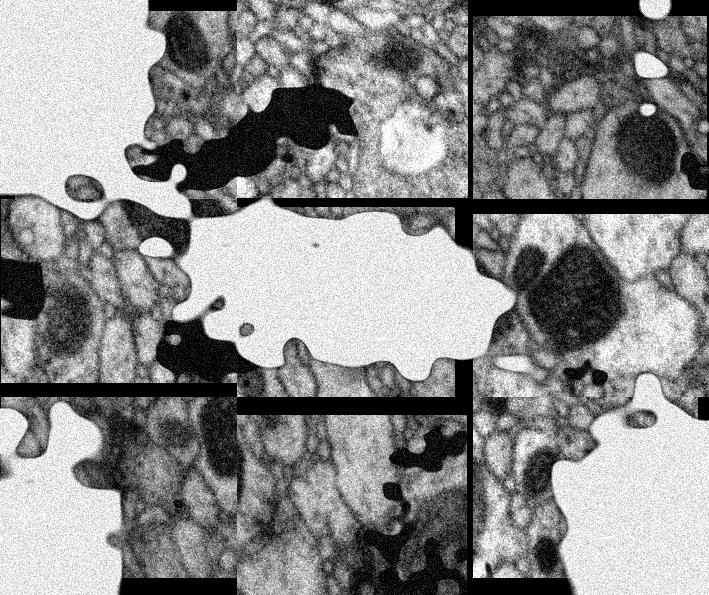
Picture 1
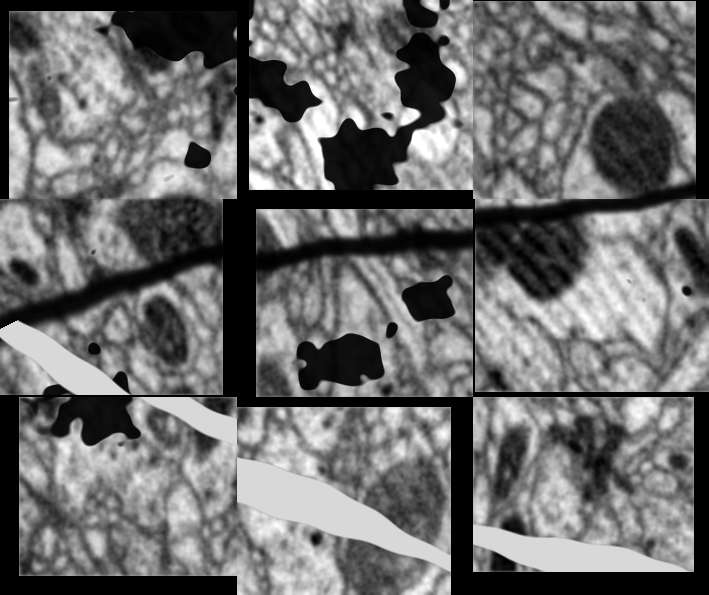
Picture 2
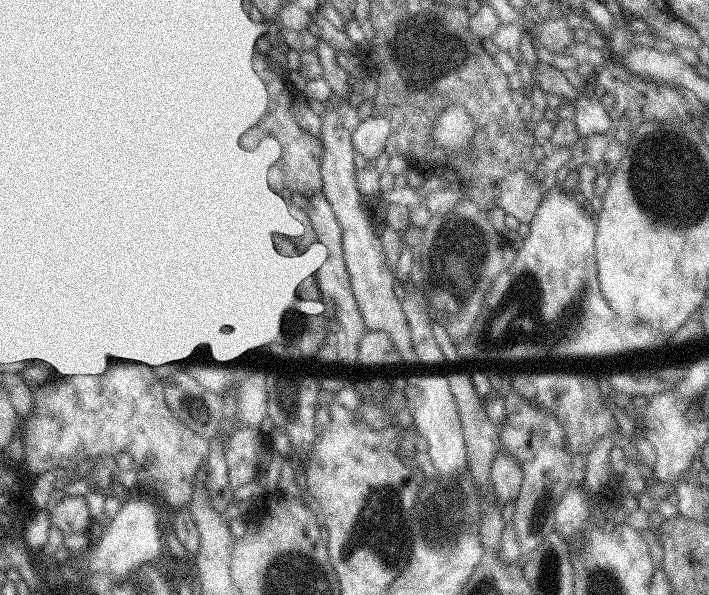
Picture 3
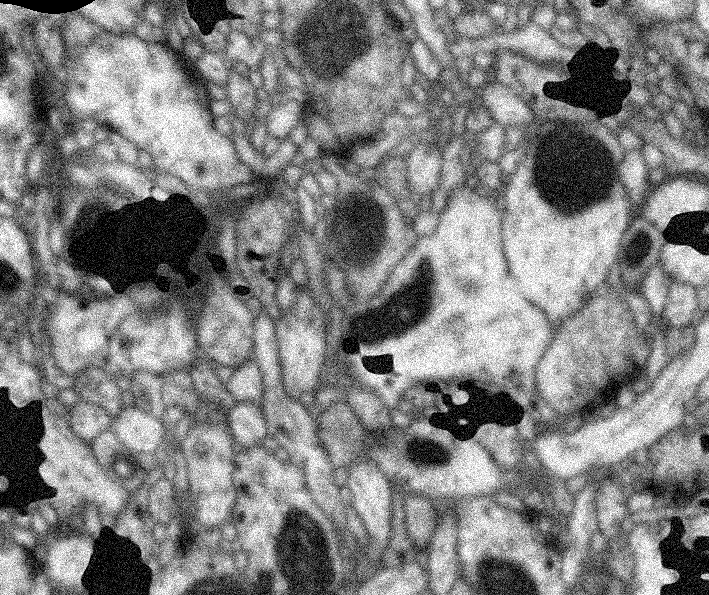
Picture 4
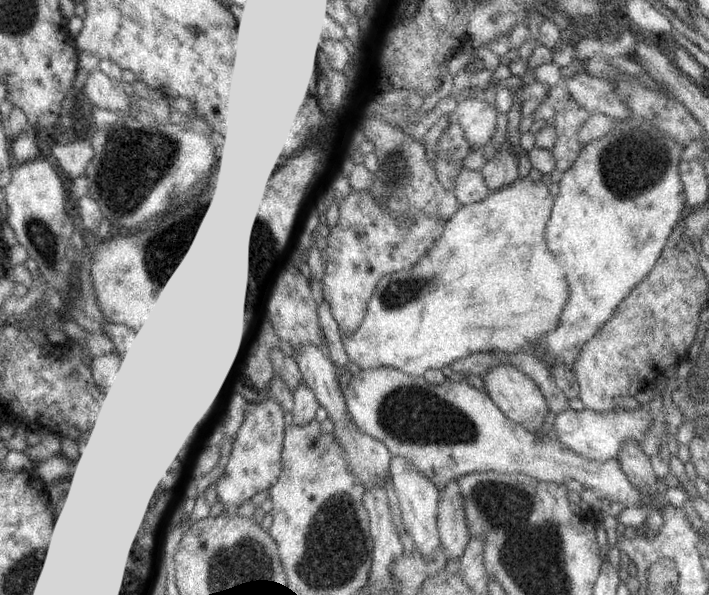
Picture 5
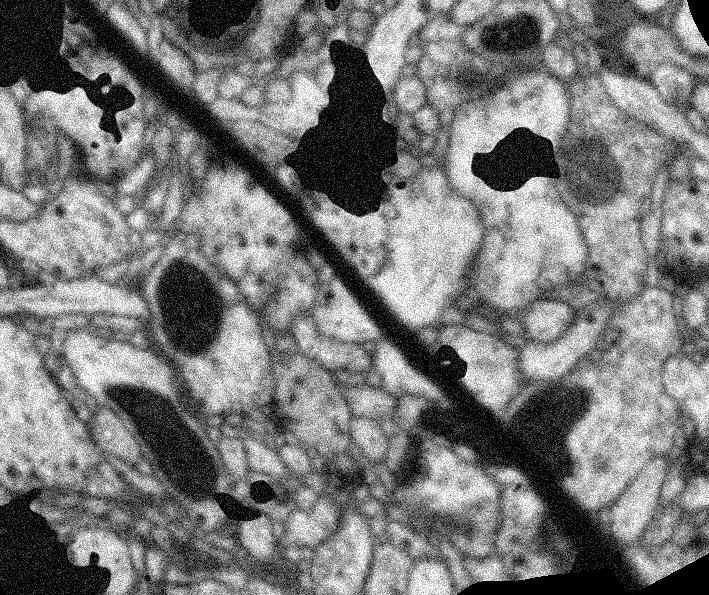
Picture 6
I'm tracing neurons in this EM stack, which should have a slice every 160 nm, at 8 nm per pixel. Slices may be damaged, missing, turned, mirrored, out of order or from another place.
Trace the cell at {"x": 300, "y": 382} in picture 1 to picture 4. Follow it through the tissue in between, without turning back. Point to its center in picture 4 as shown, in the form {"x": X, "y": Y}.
{"x": 248, "y": 422}

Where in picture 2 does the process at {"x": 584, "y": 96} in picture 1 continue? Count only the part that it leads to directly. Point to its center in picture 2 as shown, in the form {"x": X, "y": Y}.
{"x": 552, "y": 81}

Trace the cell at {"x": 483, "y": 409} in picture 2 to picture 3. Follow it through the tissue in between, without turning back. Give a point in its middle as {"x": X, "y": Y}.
{"x": 505, "y": 477}

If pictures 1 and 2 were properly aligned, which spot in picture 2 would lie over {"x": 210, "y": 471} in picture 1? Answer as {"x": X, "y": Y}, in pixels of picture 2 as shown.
{"x": 192, "y": 462}

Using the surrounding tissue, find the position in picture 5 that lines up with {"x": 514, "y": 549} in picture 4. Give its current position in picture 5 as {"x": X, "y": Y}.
{"x": 553, "y": 528}

